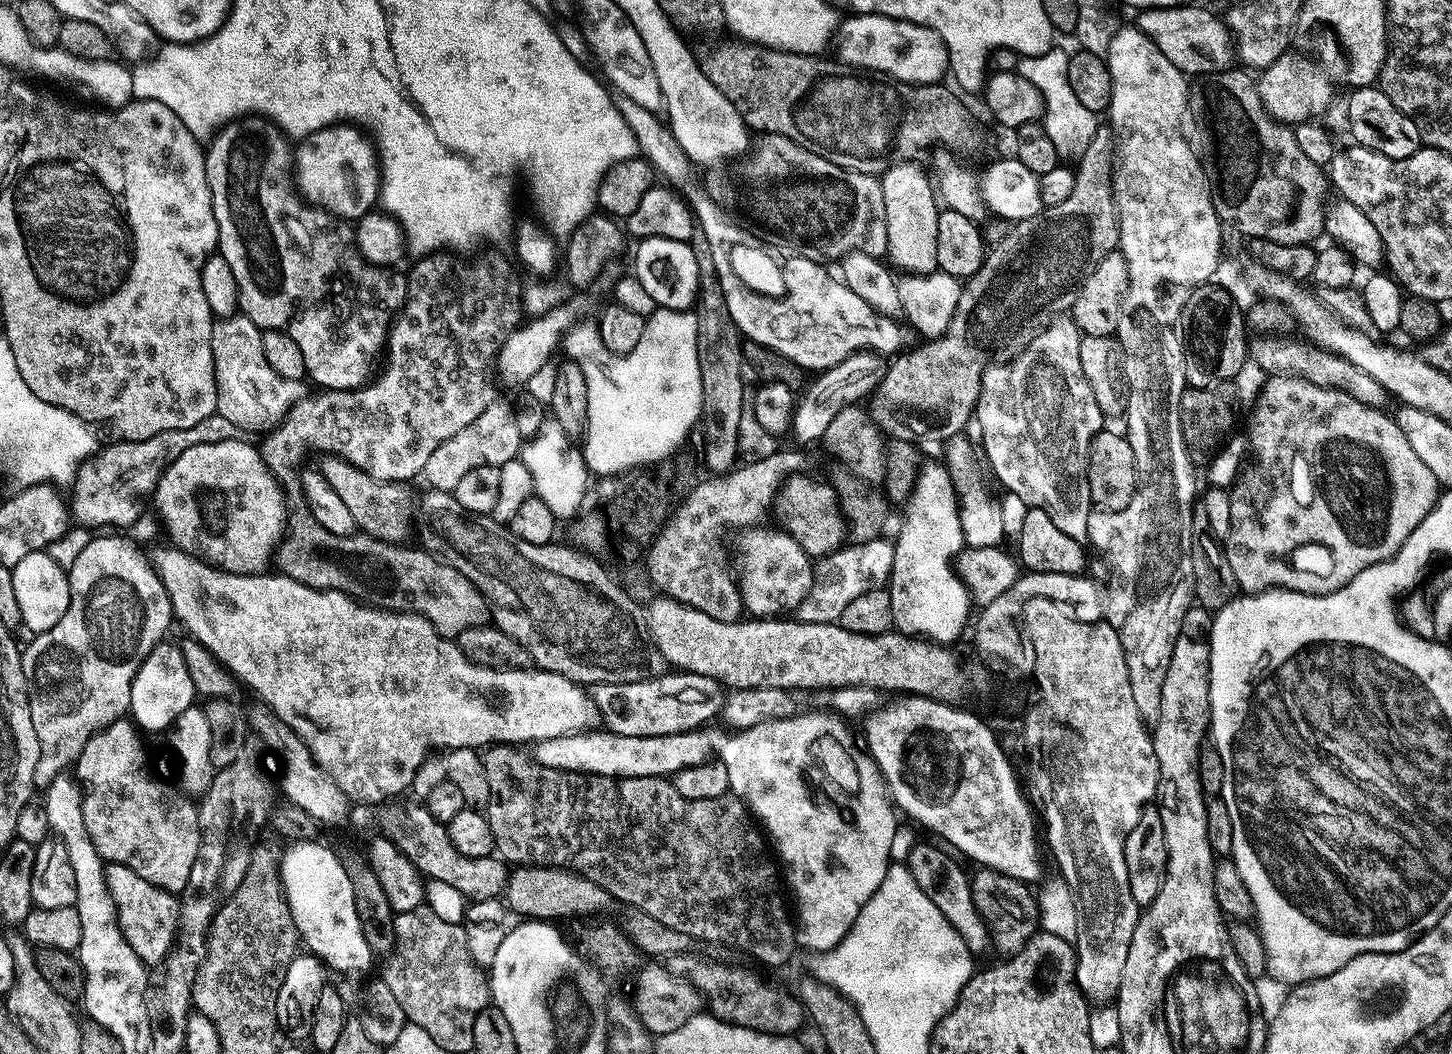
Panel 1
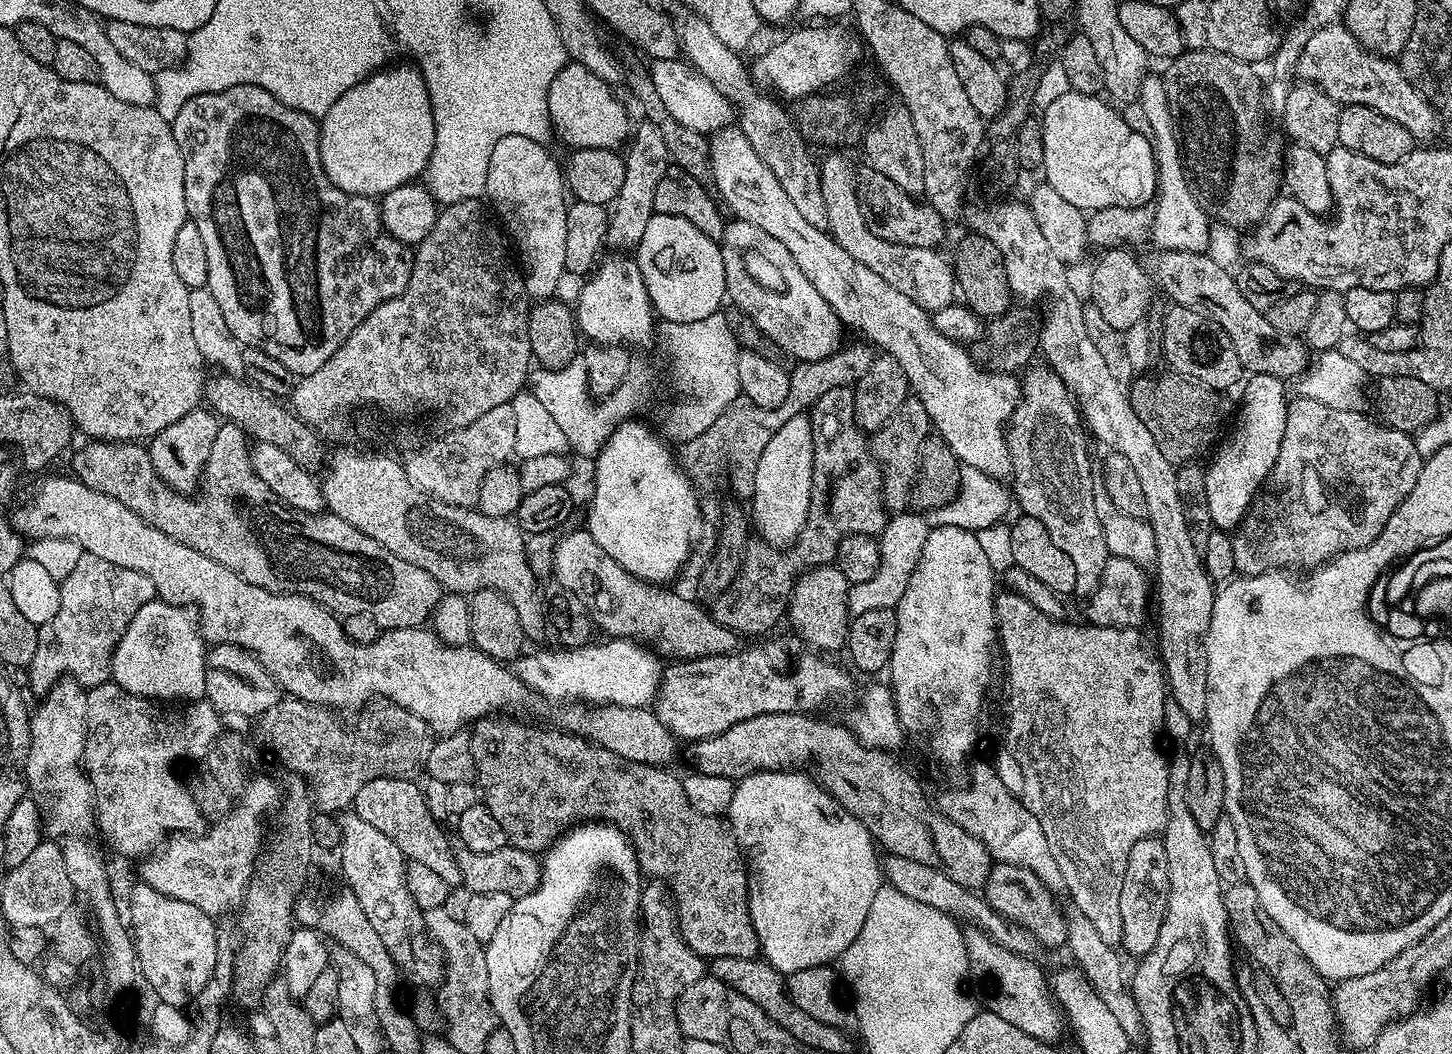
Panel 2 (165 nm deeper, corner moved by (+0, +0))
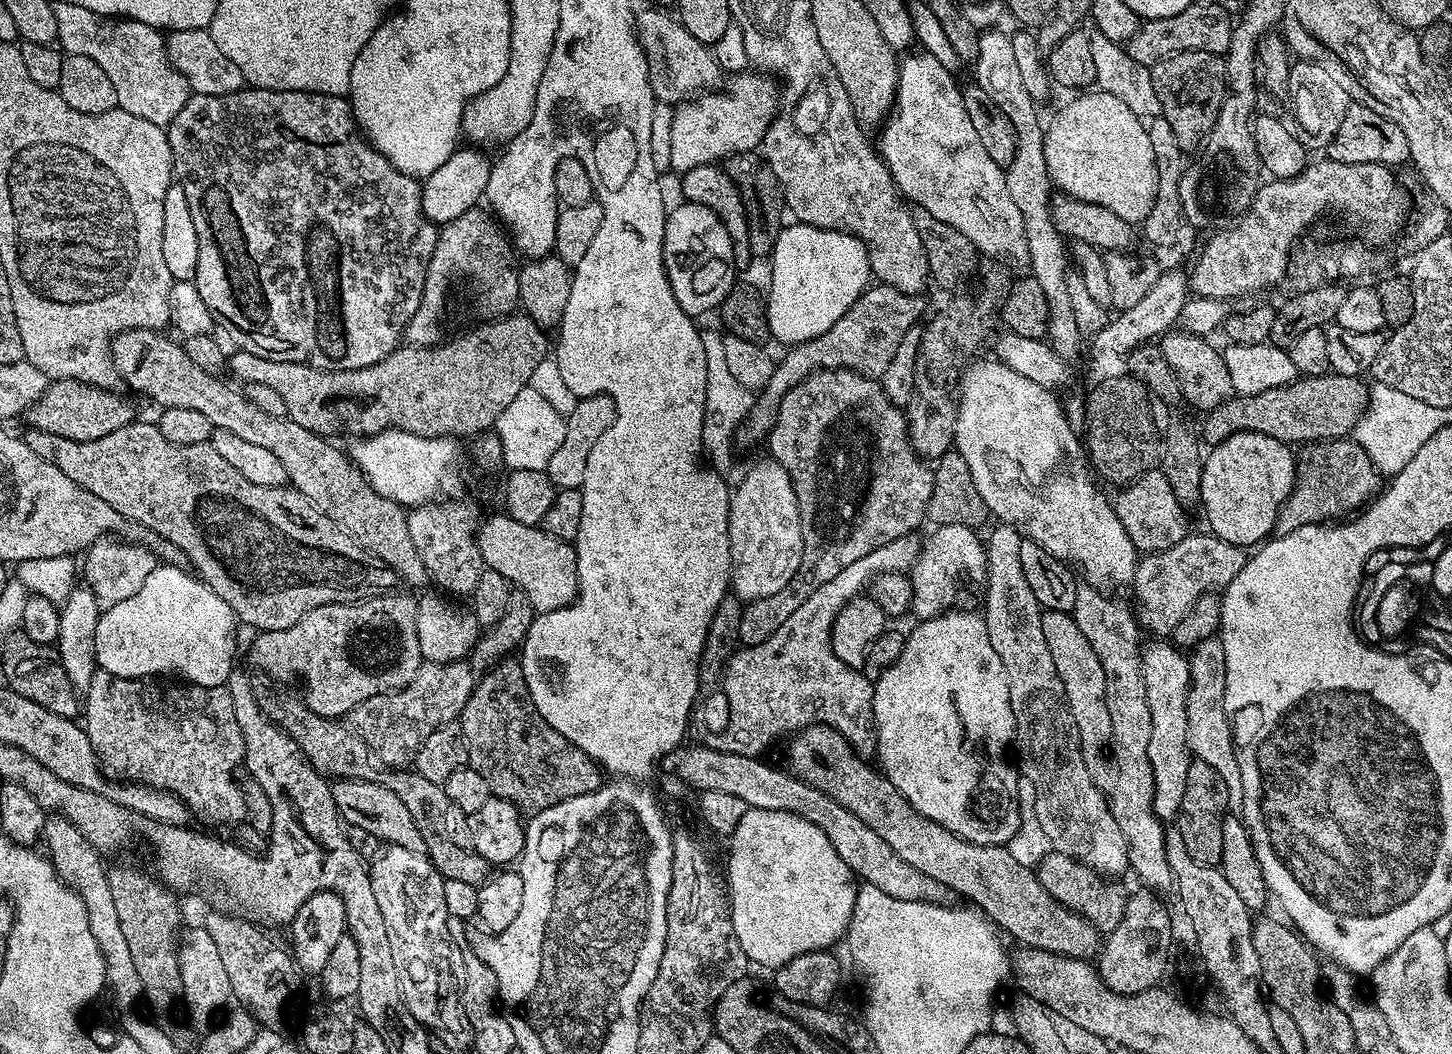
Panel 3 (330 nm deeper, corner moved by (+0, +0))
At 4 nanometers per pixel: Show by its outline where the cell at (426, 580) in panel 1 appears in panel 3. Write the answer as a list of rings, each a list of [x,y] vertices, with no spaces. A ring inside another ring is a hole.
[[[140,423],[127,424],[122,426],[122,430],[114,430],[114,434],[106,434],[106,438],[87,440],[86,442],[78,442],[70,438],[58,438],[58,434],[46,434],[41,428],[34,427],[29,427],[28,433],[23,433],[22,439],[26,442],[26,446],[30,446],[30,450],[34,454],[38,454],[38,458],[58,466],[58,470],[62,470],[62,474],[66,474],[66,478],[70,478],[70,482],[78,482],[78,486],[82,486],[82,490],[90,490],[90,494],[98,494],[98,498],[102,498],[102,502],[106,502],[106,506],[110,506],[119,516],[123,516],[125,521],[132,523],[133,520],[134,523],[149,528],[153,532],[151,534],[153,537],[168,540],[173,544],[180,551],[181,557],[185,561],[189,560],[196,567],[194,569],[195,575],[203,580],[210,590],[214,590],[214,594],[218,594],[218,598],[222,598],[232,607],[232,613],[236,616],[237,621],[241,625],[249,624],[252,630],[256,632],[286,630],[290,626],[294,626],[294,622],[298,622],[301,616],[318,606],[354,604],[365,599],[369,594],[383,593],[385,590],[391,589],[388,587],[392,583],[397,583],[398,577],[393,568],[381,566],[376,562],[372,562],[372,565],[367,568],[364,565],[364,560],[366,561],[364,548],[358,546],[358,542],[354,542],[354,538],[350,538],[344,531],[337,528],[330,518],[326,518],[326,514],[318,511],[295,488],[291,486],[283,488],[254,486],[254,482],[246,482],[246,478],[242,478],[242,474],[238,474],[238,470],[234,470],[234,466],[230,466],[230,462],[226,462],[226,458],[222,458],[222,454],[218,454],[218,450],[214,450],[214,446],[210,442],[169,444],[166,438],[162,438],[160,429],[155,423]]]

